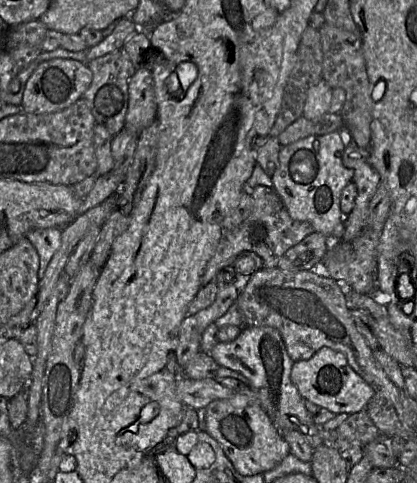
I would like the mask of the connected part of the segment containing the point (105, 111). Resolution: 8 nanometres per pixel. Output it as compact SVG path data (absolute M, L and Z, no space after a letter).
M123 49L115 50L87 63L92 71L92 81L83 94L96 123L105 125L112 136L116 136L125 128L126 114L129 105L129 80L137 67L129 59Z

